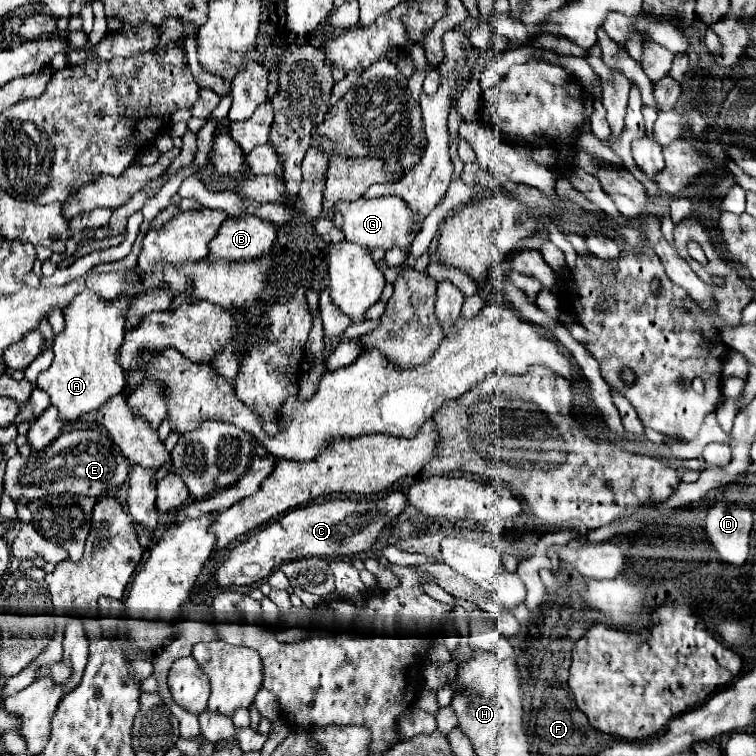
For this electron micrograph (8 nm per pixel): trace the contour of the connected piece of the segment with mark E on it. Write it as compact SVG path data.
M72 429L64 431L60 437L52 441L50 447L42 451L32 451L28 457L16 455L6 463L4 475L4 493L8 493L14 501L28 499L36 501L44 495L86 495L98 497L106 491L120 487L128 477L128 461L122 457L118 447L110 441L110 437L96 429Z

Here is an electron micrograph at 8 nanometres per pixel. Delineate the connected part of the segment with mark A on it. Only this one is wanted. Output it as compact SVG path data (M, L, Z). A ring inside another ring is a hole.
M84 289L78 293L66 307L64 307L64 331L54 337L54 361L52 365L38 375L38 387L48 391L52 405L58 409L62 421L78 421L82 413L94 411L100 405L104 405L112 395L124 391L124 371L116 361L118 347L122 343L124 335L124 321L126 321L126 311L130 309L132 297L120 295L118 299L106 301L98 295L94 295L90 289Z

